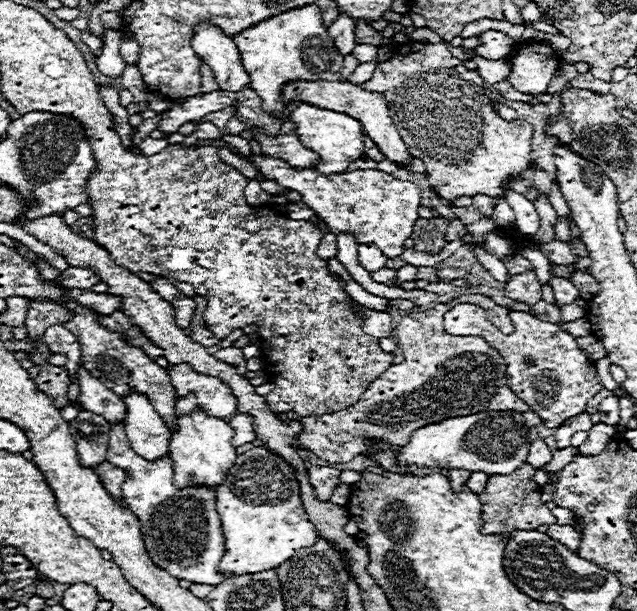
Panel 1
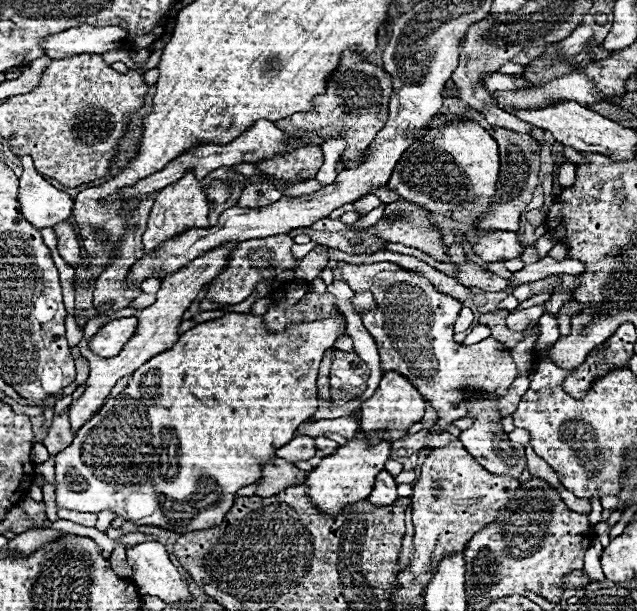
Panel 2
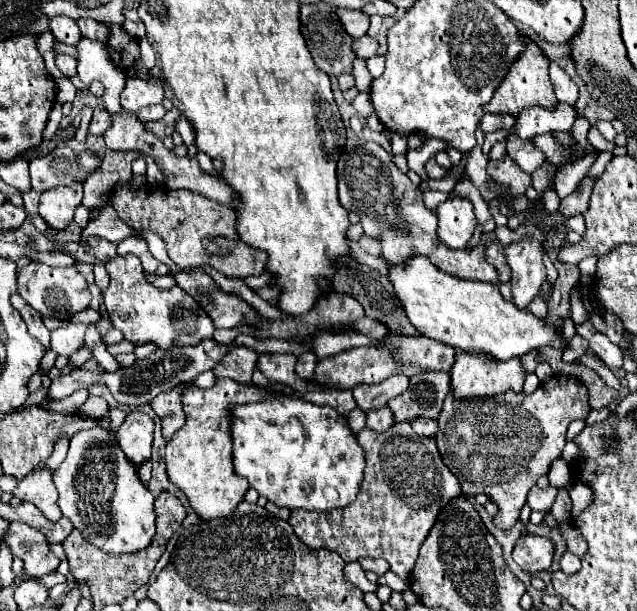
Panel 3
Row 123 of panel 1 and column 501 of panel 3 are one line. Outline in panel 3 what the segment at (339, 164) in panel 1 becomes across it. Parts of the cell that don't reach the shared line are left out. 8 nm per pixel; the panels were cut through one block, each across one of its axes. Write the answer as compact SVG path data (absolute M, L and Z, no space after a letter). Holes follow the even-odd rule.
M412 256L402 264L388 264L388 272L388 280L394 284L394 292L404 304L408 320L420 334L432 340L466 352L484 352L498 360L524 356L544 346L566 348L566 342L554 336L554 328L546 326L544 320L528 310L520 310L512 302L506 302L494 284L460 280L444 274L428 256Z

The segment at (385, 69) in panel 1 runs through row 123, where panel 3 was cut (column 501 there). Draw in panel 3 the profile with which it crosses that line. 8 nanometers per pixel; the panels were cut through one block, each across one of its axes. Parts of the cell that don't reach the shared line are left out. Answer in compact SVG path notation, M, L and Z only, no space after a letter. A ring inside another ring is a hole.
M554 376L544 382L536 392L504 392L500 396L482 396L482 398L464 398L458 400L452 392L444 400L444 408L440 412L438 424L440 430L434 434L438 452L450 472L460 480L464 496L476 496L486 492L492 502L500 506L500 514L494 518L498 528L512 528L520 516L522 506L526 504L526 496L536 480L548 474L554 460L562 456L566 444L566 430L572 420L584 420L590 412L588 404L588 388L582 380L574 376Z

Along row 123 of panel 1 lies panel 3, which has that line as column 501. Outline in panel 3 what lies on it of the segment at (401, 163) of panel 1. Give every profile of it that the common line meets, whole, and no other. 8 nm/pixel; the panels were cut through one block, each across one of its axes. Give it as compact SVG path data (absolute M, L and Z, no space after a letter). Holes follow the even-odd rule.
M458 352L456 362L450 370L450 386L456 398L472 398L472 396L494 396L506 390L522 392L526 370L518 360L492 360L492 356L480 356L480 352Z

